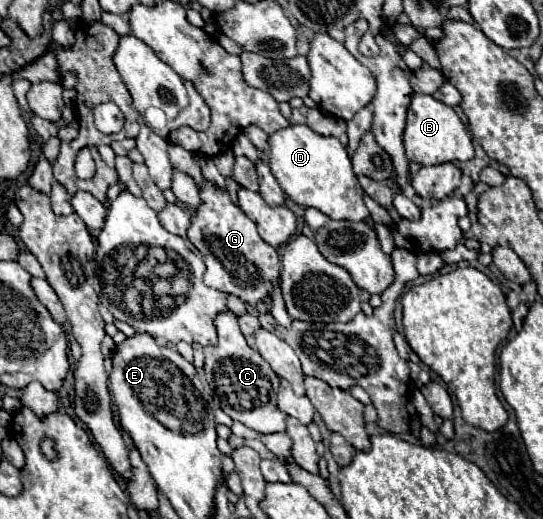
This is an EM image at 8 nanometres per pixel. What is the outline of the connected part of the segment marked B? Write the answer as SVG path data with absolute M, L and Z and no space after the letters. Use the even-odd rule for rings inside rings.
M415 94L409 108L407 108L407 124L403 130L403 144L405 154L411 162L417 162L421 166L433 166L433 164L445 164L455 160L471 160L475 156L471 136L461 122L461 118L455 114L455 110L441 100L435 100L429 94Z

